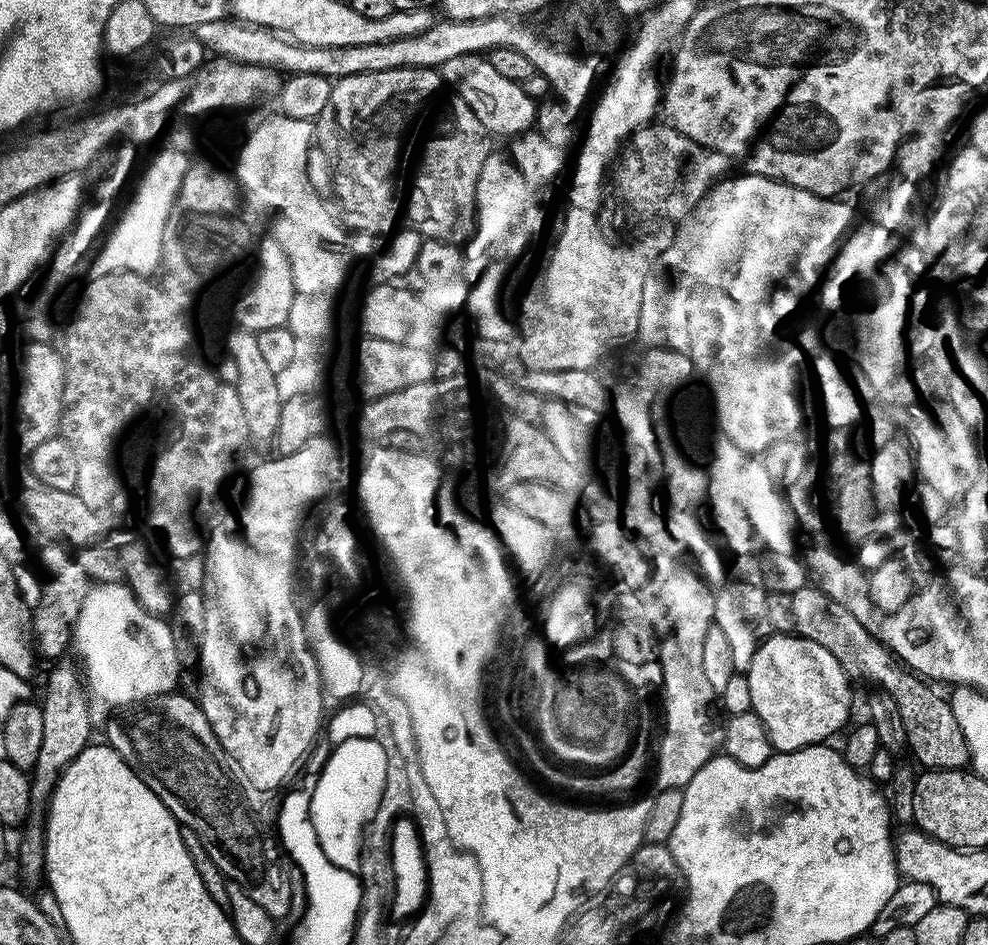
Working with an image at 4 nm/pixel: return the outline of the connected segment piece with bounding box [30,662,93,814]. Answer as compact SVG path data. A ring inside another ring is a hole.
M60 662L48 676L48 685L44 688L44 700L39 701L42 710L42 750L38 750L38 762L32 767L32 812L45 811L52 791L56 789L56 780L61 772L82 750L87 748L92 736L92 712L86 685L81 673L70 665Z

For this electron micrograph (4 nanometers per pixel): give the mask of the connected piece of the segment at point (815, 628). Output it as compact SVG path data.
M805 586L802 590L793 592L768 592L766 595L766 614L768 623L777 633L787 634L789 636L801 636L810 642L818 642L818 646L823 646L825 650L830 650L834 658L842 666L842 670L853 681L865 680L866 683L872 684L879 691L891 696L892 701L896 703L898 718L902 718L902 730L904 731L904 742L907 751L912 751L912 756L921 765L924 770L939 770L942 768L963 769L969 763L969 753L967 744L959 732L958 722L951 712L949 701L943 696L940 697L935 692L933 685L929 681L919 677L911 670L905 670L898 663L891 650L880 641L870 631L869 625L865 621L854 618L842 602L834 602L828 597L821 588L815 586Z

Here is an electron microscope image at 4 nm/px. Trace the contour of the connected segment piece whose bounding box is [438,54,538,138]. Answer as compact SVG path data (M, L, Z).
M462 54L458 58L450 58L450 62L440 65L439 74L449 88L461 96L462 101L470 106L484 126L497 137L515 138L527 133L528 128L537 123L537 97L526 94L523 84L510 82L510 78L497 74L494 66L490 66L487 55Z

